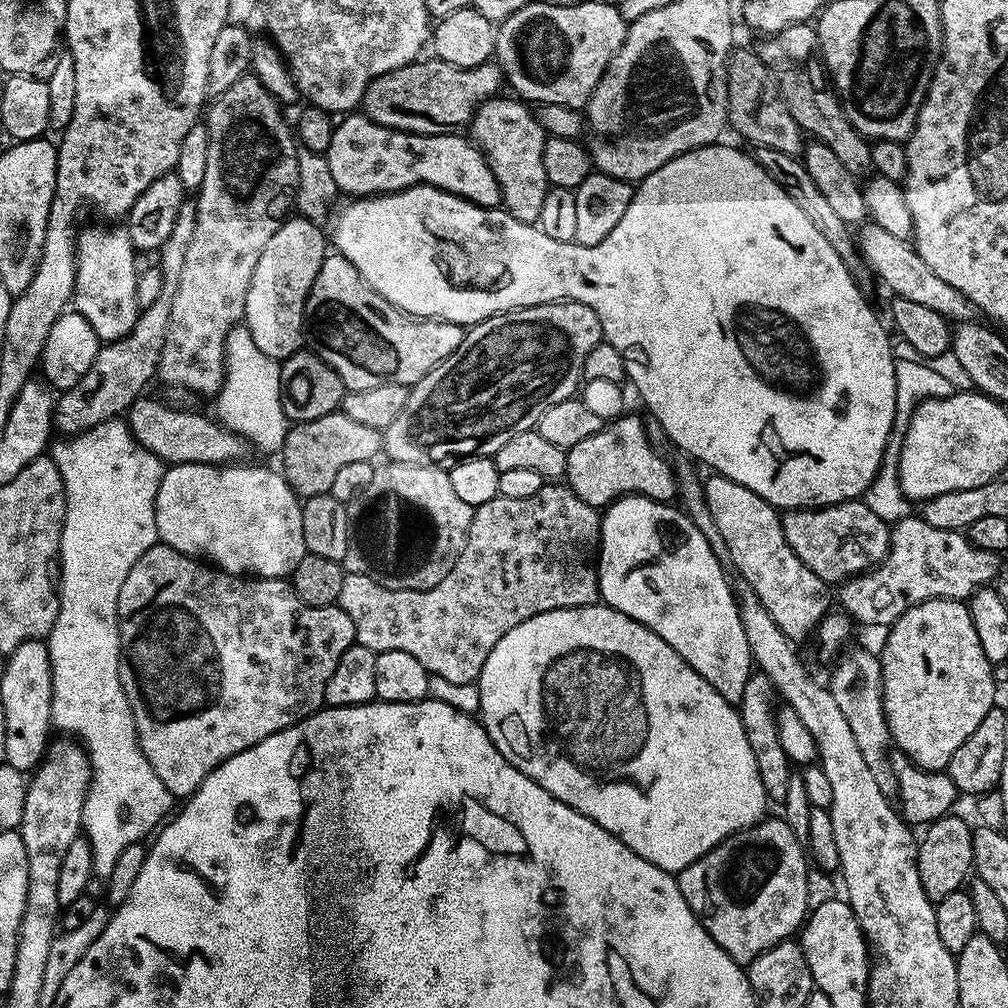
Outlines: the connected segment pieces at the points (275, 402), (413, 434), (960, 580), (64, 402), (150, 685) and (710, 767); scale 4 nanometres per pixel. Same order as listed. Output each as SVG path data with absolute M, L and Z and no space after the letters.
M238 323L232 327L230 334L226 334L224 380L214 397L214 416L225 428L245 437L255 449L258 447L264 452L279 453L290 427L282 402L280 366L281 361L270 358L270 354L262 354L254 338L250 338L247 324Z
M573 300L511 308L509 312L499 312L471 325L465 331L458 350L434 365L418 383L409 387L406 406L402 406L398 418L394 418L394 422L390 422L390 426L382 432L382 448L387 459L407 464L443 465L453 458L474 455L495 457L497 450L509 438L514 438L514 434L535 429L546 406L577 395L586 358L590 350L601 343L598 314L594 314L590 306Z
M911 514L904 520L891 525L892 547L888 556L870 572L860 576L851 576L839 585L838 604L852 617L857 625L869 624L872 628L883 629L891 626L906 610L918 606L927 600L963 600L975 594L979 588L991 585L1001 571L1001 557L994 552L987 552L972 544L963 531L938 530L924 520L923 515Z
M185 199L184 205L178 210L178 218L174 218L174 230L170 230L170 238L158 250L158 267L162 274L162 290L154 301L154 306L143 309L134 322L134 330L123 336L121 340L107 341L98 350L90 370L82 374L82 382L78 382L73 388L63 389L54 400L54 424L64 434L79 434L98 426L107 420L123 417L128 408L141 396L145 395L148 383L157 379L162 358L162 346L166 346L166 330L170 326L170 310L174 306L174 294L178 290L178 282L182 278L182 265L186 262L186 250L190 250L190 241L194 238L194 226L198 222L195 199Z
M159 542L146 550L146 554L142 554L138 562L134 562L130 574L126 574L126 582L122 582L122 594L118 594L116 621L120 624L120 680L134 714L137 742L146 761L153 767L158 778L162 778L166 790L170 790L174 798L194 795L205 778L224 760L230 759L234 754L242 754L242 750L250 750L250 746L270 738L270 734L286 730L321 711L325 707L326 682L330 682L330 674L334 674L338 658L342 658L348 647L356 643L354 622L350 622L348 615L339 606L327 608L302 602L287 579L265 580L250 575L235 576L232 572L221 572L219 568L209 566L195 556L187 556L168 544Z
M597 602L585 608L559 608L546 614L538 614L510 630L490 650L490 658L486 658L486 666L482 666L482 674L478 681L480 689L479 719L485 730L490 734L494 746L522 774L526 774L542 790L554 794L558 802L566 802L578 814L588 816L602 830L614 834L627 848L634 850L646 862L658 866L662 870L679 874L690 862L702 858L714 846L718 846L735 832L754 826L765 819L764 812L770 807L766 790L762 786L762 774L758 774L758 762L754 762L754 753L750 751L750 742L746 742L746 730L742 726L739 711L714 690L684 661L682 654L674 650L654 630L650 630L642 622L608 607L603 602Z

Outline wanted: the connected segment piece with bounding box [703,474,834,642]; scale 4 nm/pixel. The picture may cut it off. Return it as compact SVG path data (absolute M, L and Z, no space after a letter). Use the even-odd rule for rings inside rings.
M719 474L709 477L709 480L703 481L704 505L714 518L714 526L718 526L718 534L722 534L722 542L726 542L727 559L732 560L733 566L740 571L739 579L745 580L754 590L754 594L758 594L762 606L770 610L770 618L778 622L782 634L786 634L793 642L801 642L800 640L806 639L807 636L809 639L820 627L820 620L827 616L833 607L833 593L832 596L828 593L831 592L830 585L818 578L818 574L814 574L814 570L810 570L810 566L806 566L806 562L802 562L802 558L798 558L798 554L790 550L790 542L786 542L786 534L782 530L781 513L777 509L758 494L754 494L754 490L746 490L746 486L730 478Z

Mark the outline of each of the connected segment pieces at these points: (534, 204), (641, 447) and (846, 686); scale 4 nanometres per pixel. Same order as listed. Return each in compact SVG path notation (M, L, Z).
M500 99L487 100L477 108L470 125L470 136L494 170L494 178L498 178L503 207L514 218L536 224L542 214L542 198L546 198L550 187L546 169L542 167L546 133L535 111L525 101Z
M625 414L611 421L598 434L590 434L578 442L578 446L567 449L568 461L564 476L566 483L582 502L603 510L620 496L639 494L651 500L672 502L678 496L678 476L660 457L657 445L648 439L645 421Z
M864 650L848 653L844 661L832 672L830 687L834 694L834 702L842 709L842 715L850 725L850 731L858 742L858 750L862 750L862 758L866 758L866 766L870 766L870 774L874 774L874 782L878 782L878 790L892 798L897 795L896 776L888 765L890 755L890 737L888 723L884 717L884 695L882 694L882 670L879 655Z

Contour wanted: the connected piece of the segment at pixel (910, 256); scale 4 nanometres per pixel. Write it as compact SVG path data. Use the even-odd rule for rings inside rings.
M871 222L865 223L859 232L858 250L863 261L875 279L879 283L881 280L892 291L893 297L901 296L906 298L906 302L919 302L920 305L927 306L930 310L938 310L938 314L942 314L950 322L973 319L972 303L962 294L958 294L958 290L954 290L954 286L942 282L942 278L938 278L938 274L934 274L934 270L930 270L930 266L926 266L926 262L922 262L922 258L909 241L889 234L886 230L882 230L882 226Z

